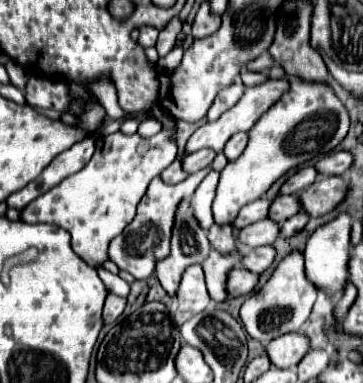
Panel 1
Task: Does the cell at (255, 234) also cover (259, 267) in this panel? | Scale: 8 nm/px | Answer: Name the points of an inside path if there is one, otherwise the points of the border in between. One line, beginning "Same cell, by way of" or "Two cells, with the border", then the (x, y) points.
Two cells, with the border (245, 248), (253, 249), (259, 246), (273, 245)

